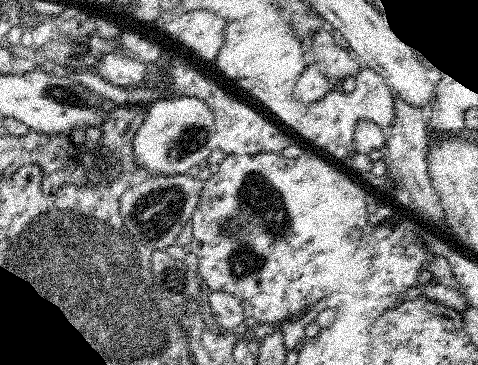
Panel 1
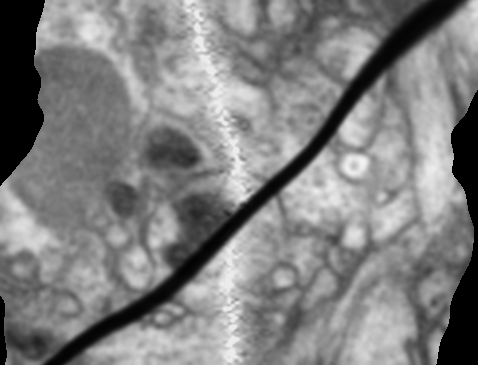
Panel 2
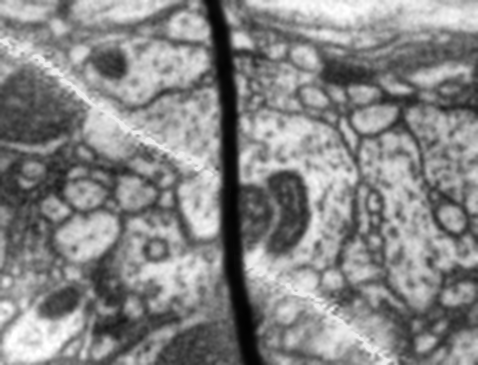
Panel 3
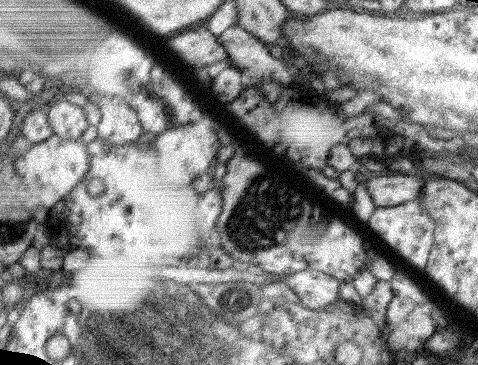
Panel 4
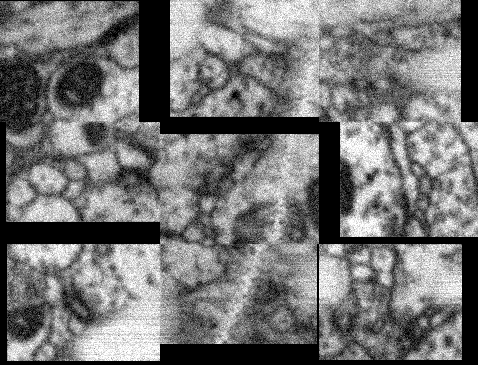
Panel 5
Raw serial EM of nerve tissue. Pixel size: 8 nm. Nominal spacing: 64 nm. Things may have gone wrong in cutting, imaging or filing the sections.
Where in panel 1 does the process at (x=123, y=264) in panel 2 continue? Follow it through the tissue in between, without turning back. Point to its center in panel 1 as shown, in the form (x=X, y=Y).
(x=226, y=310)

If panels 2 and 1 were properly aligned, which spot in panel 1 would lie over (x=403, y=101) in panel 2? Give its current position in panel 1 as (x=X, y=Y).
(x=296, y=4)

